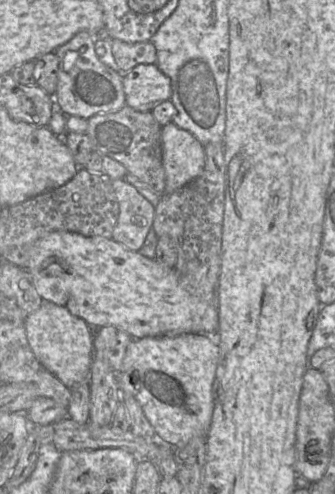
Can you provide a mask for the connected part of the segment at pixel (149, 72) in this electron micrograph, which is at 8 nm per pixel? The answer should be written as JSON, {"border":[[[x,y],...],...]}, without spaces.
{"border":[[[139,64],[123,75],[126,106],[150,112],[157,104],[170,100],[170,79],[156,64]]]}

